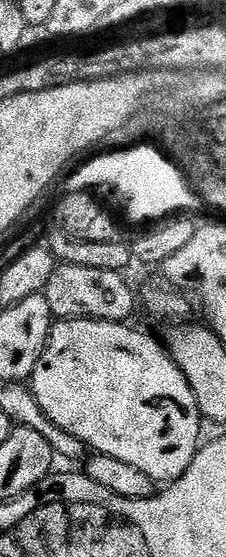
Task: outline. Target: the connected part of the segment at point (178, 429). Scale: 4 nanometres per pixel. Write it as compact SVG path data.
M56 320L52 326L52 336L48 339L46 350L42 358L38 358L38 366L30 377L30 387L38 406L54 423L62 430L74 434L83 444L87 444L93 453L118 458L118 462L126 462L142 470L142 474L150 474L150 478L157 482L171 482L178 479L190 466L190 462L196 456L196 451L202 447L200 440L200 424L202 417L198 410L198 402L194 402L194 390L190 390L190 382L186 382L184 371L175 364L168 349L159 339L156 340L148 332L140 328L131 328L131 323L106 322L105 320Z

